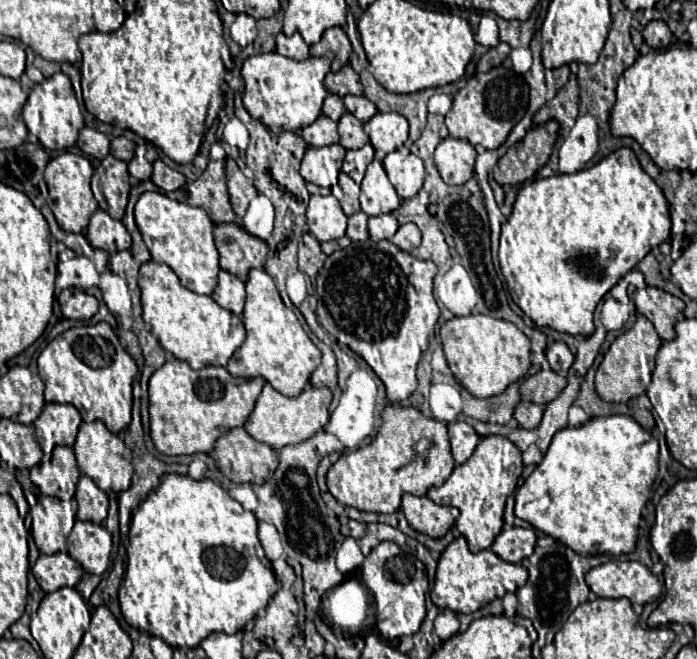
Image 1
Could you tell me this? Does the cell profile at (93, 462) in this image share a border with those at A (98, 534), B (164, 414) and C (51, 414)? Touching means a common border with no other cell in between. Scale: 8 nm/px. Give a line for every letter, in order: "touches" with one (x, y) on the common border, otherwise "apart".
A: apart
B: apart
C: touches (77, 433)

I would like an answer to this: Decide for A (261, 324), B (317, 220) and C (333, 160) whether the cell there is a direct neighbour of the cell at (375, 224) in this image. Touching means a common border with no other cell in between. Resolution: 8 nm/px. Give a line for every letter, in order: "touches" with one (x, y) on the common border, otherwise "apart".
A: apart
B: apart
C: apart

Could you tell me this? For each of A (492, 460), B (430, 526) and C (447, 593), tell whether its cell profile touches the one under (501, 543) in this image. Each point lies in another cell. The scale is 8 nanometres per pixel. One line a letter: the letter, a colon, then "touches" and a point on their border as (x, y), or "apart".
A: touches (494, 539)
B: apart
C: touches (504, 559)

